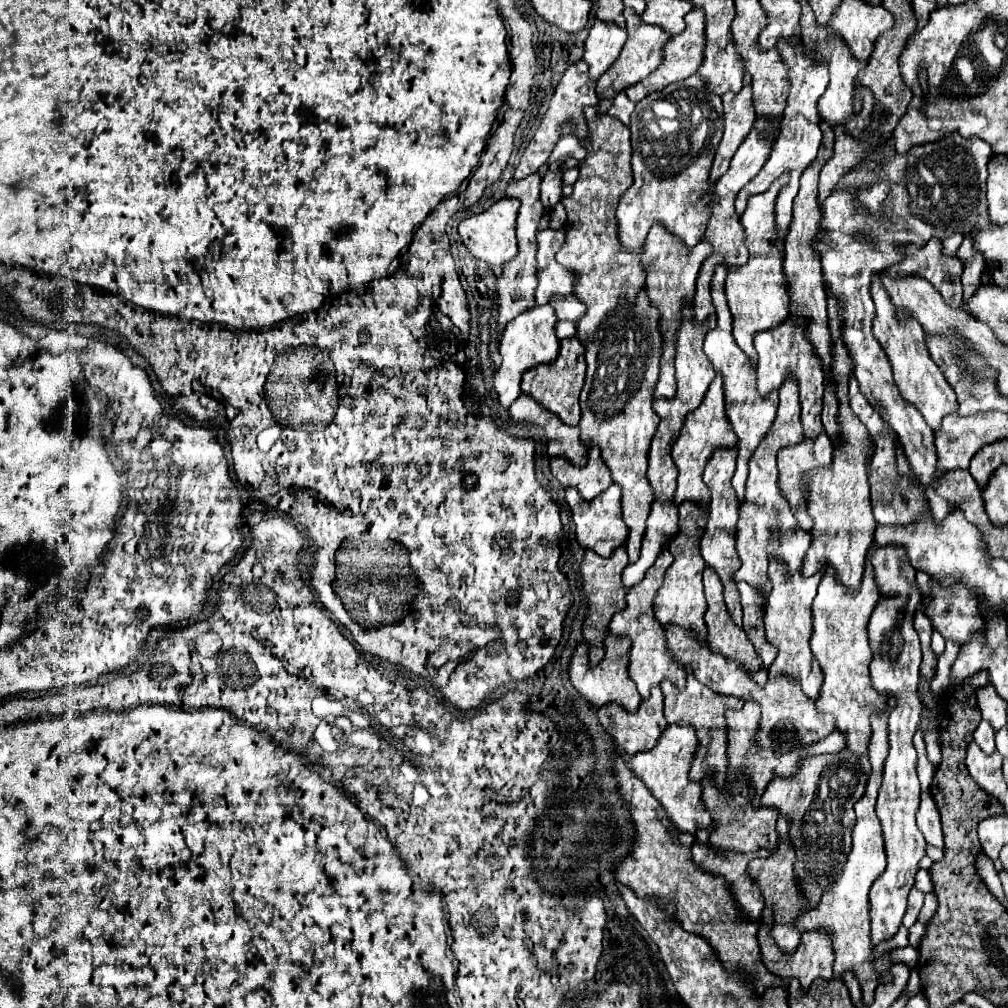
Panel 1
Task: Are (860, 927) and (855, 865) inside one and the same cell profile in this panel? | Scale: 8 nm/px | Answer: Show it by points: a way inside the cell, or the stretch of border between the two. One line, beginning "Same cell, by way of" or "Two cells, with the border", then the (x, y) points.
Same cell, by way of (853, 896)

